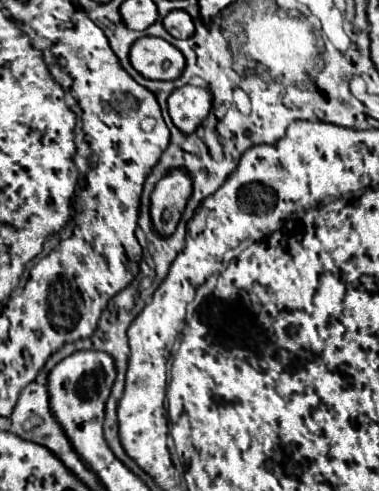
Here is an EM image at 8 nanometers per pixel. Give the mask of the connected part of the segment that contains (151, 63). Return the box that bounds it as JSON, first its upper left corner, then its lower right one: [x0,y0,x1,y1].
[129,37,185,81]

